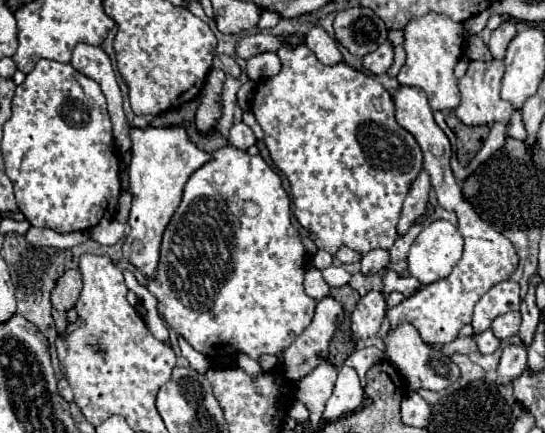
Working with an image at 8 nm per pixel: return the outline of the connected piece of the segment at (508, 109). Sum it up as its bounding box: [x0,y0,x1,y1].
[456,61,514,125]

